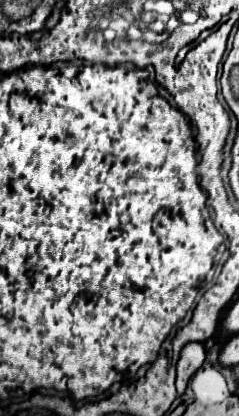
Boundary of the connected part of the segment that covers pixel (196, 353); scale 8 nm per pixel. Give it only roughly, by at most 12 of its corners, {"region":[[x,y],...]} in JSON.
{"region":[[184,346],[178,360],[176,390],[182,396],[188,380],[204,364],[204,346]]}

